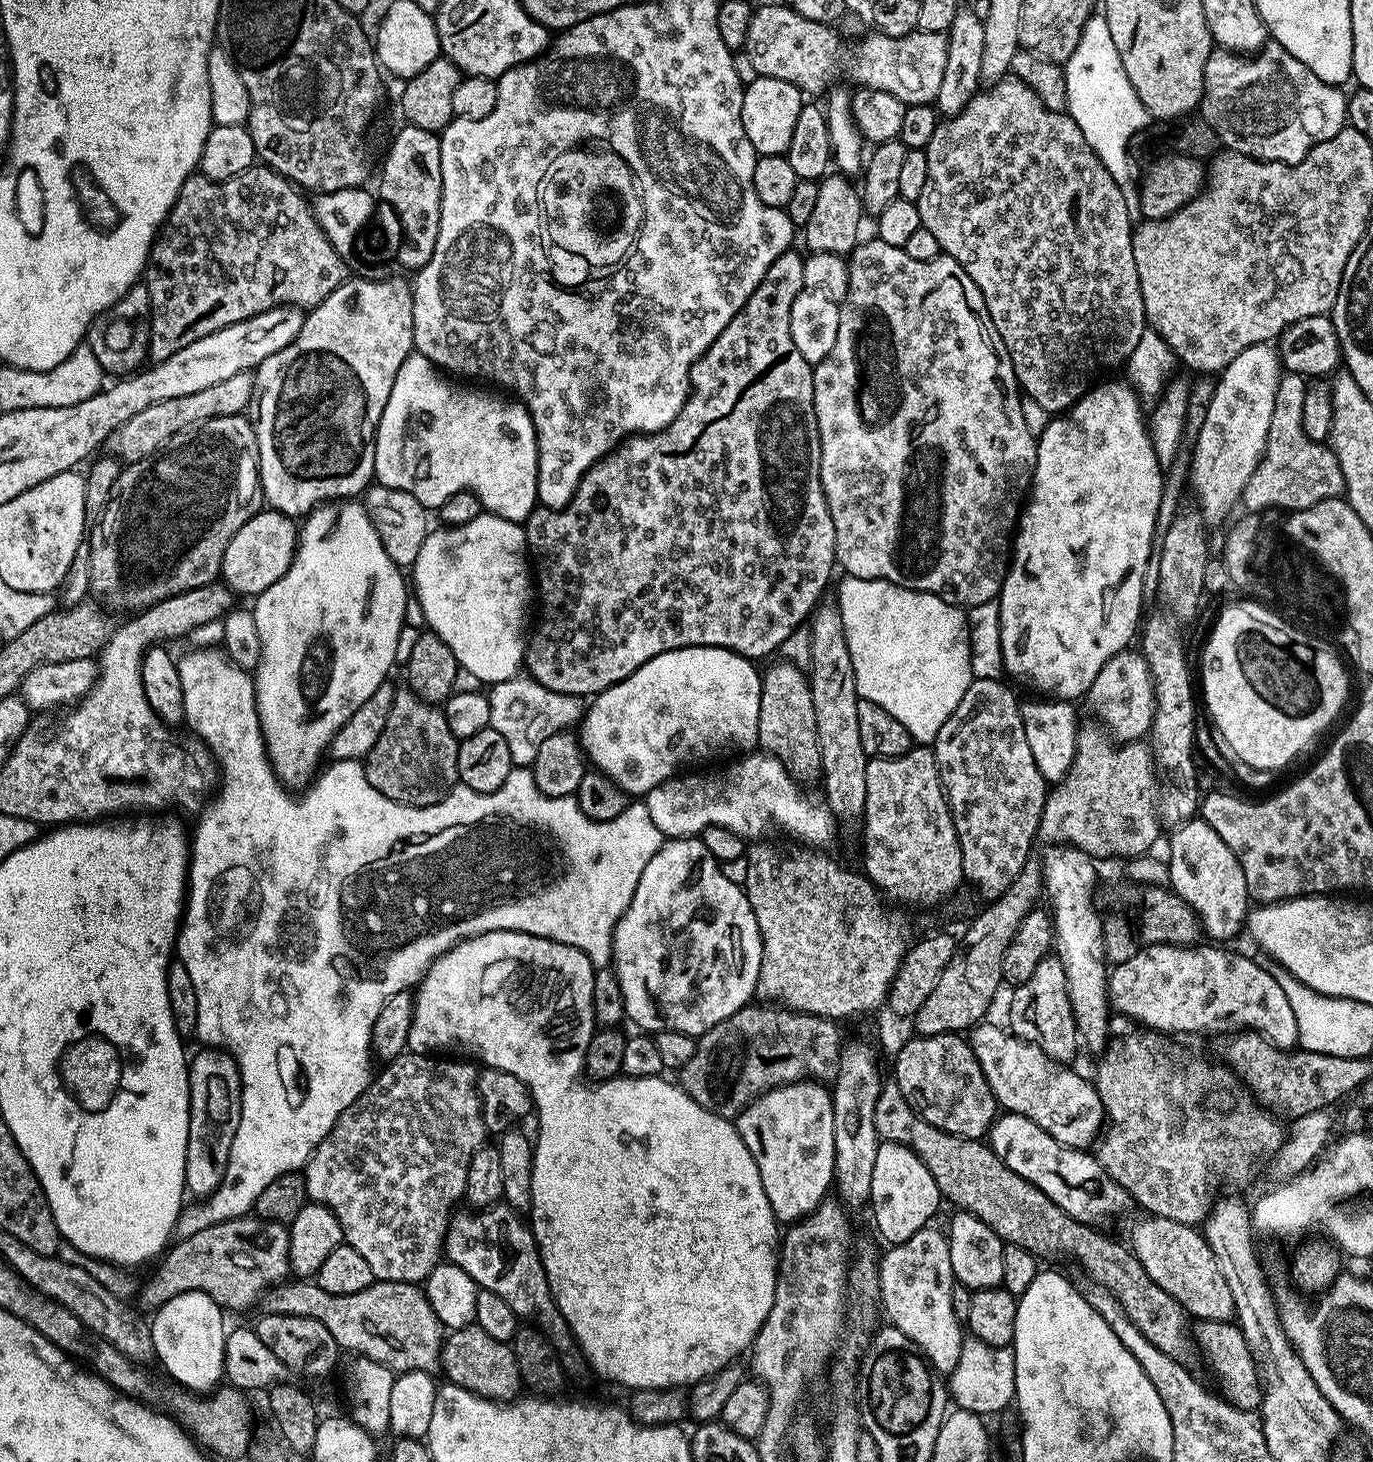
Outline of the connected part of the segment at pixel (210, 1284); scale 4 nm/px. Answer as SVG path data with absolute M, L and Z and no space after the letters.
M249 1214L233 1220L223 1220L214 1226L206 1226L206 1230L198 1230L198 1234L190 1234L190 1238L185 1240L177 1239L163 1253L159 1264L160 1269L149 1278L148 1285L145 1288L143 1285L138 1292L141 1304L139 1307L145 1313L157 1312L164 1303L169 1302L170 1298L174 1298L178 1294L185 1294L187 1291L201 1291L202 1294L208 1294L214 1302L220 1304L222 1309L233 1308L234 1311L240 1312L243 1308L250 1307L251 1304L259 1305L269 1290L289 1279L292 1272L290 1238L285 1225Z

